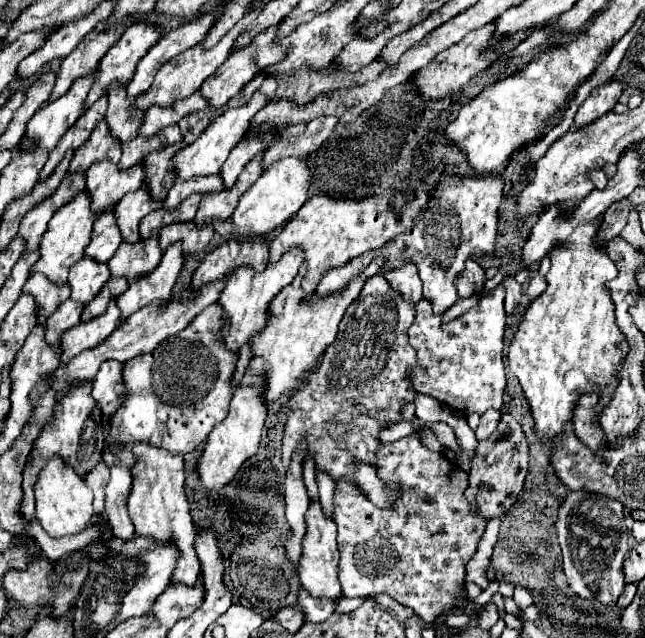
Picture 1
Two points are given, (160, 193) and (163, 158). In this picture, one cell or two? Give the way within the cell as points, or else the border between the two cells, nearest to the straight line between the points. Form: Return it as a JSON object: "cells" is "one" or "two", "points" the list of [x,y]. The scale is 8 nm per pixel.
{"cells":"one","points":[[157,189]]}

